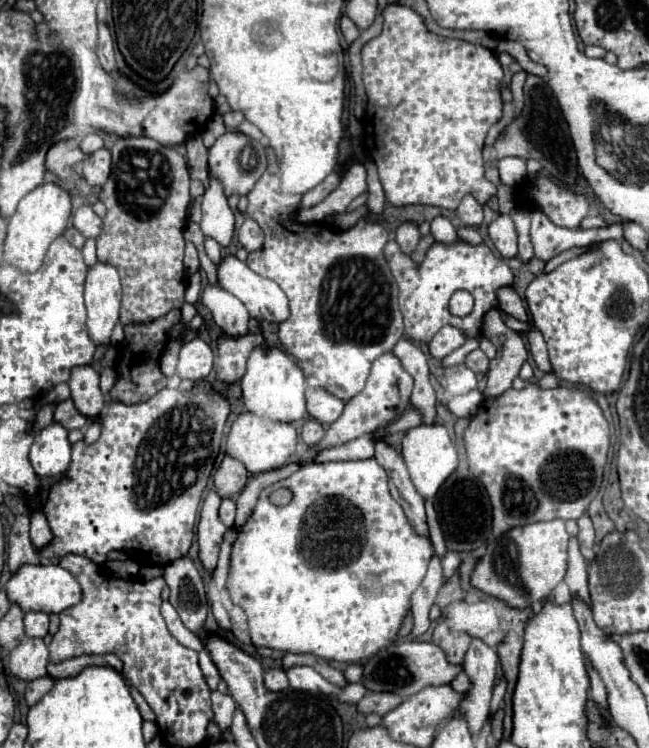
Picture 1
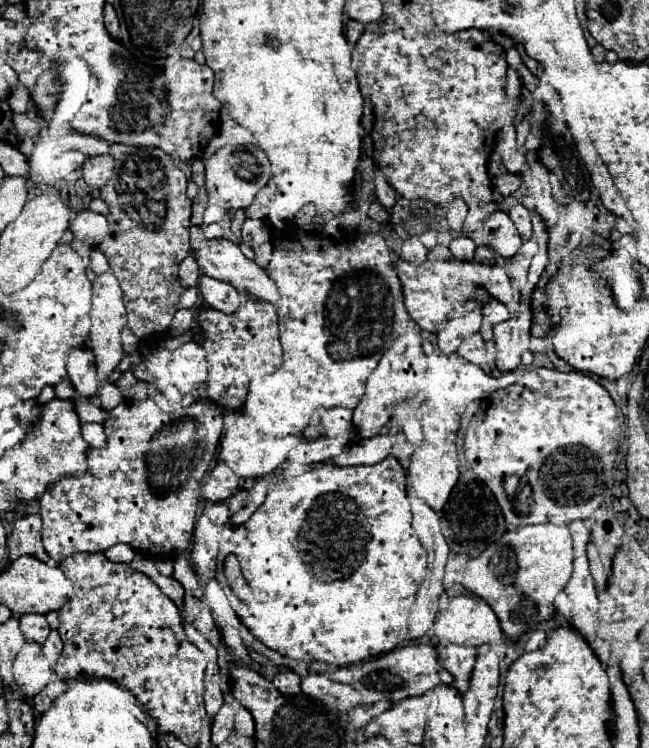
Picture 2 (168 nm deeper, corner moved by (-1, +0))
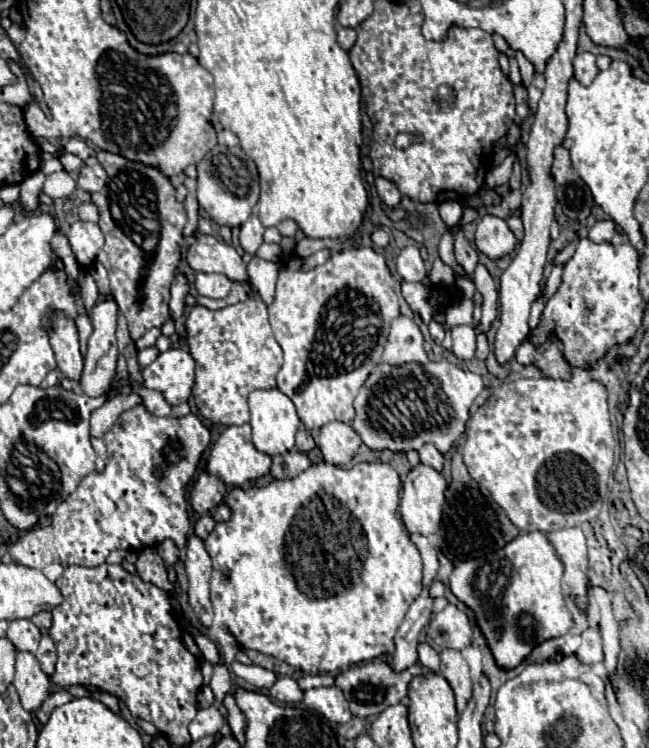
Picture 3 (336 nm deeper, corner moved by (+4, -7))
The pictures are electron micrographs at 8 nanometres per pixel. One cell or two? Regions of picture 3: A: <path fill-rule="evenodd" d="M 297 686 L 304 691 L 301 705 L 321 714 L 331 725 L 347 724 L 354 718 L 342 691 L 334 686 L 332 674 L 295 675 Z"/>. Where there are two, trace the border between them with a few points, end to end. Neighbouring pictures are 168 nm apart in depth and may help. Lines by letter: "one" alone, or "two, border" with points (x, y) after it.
A: two, border (333, 686), (313, 687), (304, 691)

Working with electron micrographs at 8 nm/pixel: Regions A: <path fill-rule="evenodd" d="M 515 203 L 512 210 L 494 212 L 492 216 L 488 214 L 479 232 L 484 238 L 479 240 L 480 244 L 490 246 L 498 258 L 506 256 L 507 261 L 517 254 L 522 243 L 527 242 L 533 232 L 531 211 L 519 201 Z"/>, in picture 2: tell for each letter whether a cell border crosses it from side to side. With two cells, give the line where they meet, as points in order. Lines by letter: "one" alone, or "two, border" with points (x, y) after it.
A: two, border (507, 211), (507, 216), (513, 223), (517, 235), (523, 241)

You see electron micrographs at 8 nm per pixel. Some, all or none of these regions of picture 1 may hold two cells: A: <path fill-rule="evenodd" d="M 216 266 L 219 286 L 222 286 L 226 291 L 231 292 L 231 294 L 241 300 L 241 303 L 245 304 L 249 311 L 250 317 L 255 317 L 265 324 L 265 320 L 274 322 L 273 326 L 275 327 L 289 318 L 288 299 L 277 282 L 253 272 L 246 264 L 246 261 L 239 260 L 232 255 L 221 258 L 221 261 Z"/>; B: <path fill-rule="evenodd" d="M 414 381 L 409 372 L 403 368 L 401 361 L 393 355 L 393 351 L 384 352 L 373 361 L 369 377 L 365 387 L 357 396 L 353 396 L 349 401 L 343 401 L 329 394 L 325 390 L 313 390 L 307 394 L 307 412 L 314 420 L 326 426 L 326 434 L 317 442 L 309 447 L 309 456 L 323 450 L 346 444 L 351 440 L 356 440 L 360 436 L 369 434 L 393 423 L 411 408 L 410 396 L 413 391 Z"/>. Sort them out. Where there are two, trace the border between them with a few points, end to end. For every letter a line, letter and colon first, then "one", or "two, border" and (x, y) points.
A: one
B: two, border (346, 401), (340, 415), (326, 426)

